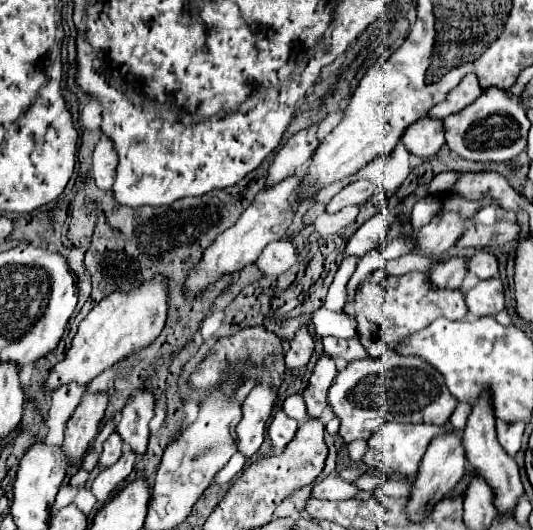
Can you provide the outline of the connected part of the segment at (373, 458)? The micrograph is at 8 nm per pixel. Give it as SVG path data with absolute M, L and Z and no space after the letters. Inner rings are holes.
M396 421L384 423L378 429L378 433L374 433L372 439L368 441L370 451L366 453L366 457L362 461L370 467L378 467L384 473L398 471L406 477L412 477L412 475L416 475L416 471L420 467L420 461L426 453L430 439L442 431L444 431L444 427L434 427L434 425L424 425L424 423L416 423L416 425L414 423L396 423Z

